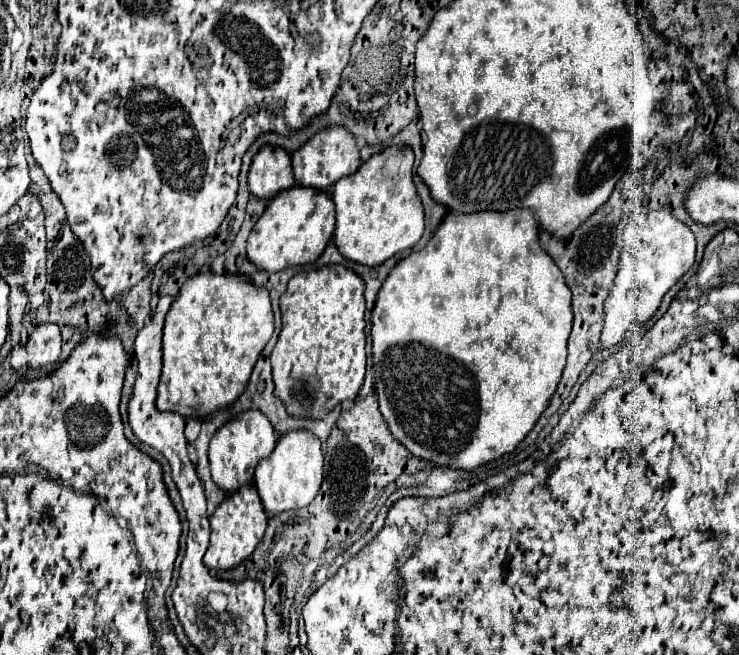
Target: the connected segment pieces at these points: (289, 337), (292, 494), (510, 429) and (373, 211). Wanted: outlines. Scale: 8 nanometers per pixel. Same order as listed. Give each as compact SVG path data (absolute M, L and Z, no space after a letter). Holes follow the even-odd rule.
M339 264L323 266L311 272L301 272L289 280L285 294L281 296L281 312L283 312L283 330L271 352L275 396L279 396L279 400L285 404L291 416L321 420L337 404L345 400L355 400L363 384L365 362L367 362L365 334L363 334L365 330L363 280L359 280L359 274Z
M307 430L289 432L287 436L281 436L273 454L261 460L255 470L255 488L269 516L279 516L281 512L309 506L319 492L321 482L323 482L321 442L315 434Z
M509 210L509 212L475 212L455 214L449 212L439 224L433 238L425 248L411 252L403 258L387 276L379 288L375 308L371 314L371 338L373 338L373 362L375 362L375 392L379 396L381 414L389 426L389 432L401 442L413 456L427 460L433 466L449 466L461 470L473 470L489 460L515 450L515 446L529 434L543 410L547 408L565 368L567 338L573 324L571 312L571 290L567 288L563 272L551 260L551 256L539 246L539 224L531 210Z
M407 146L387 148L363 162L355 176L339 180L333 190L333 202L337 206L335 244L347 260L379 266L393 254L413 248L423 236L425 214L413 184L413 150ZM391 156L401 156L401 166L395 176L383 176L383 164Z

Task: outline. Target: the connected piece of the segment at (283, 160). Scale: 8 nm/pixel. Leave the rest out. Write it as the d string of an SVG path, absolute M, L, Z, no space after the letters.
M265 144L253 158L249 168L249 190L253 196L269 200L275 194L295 186L291 176L291 156L279 148Z

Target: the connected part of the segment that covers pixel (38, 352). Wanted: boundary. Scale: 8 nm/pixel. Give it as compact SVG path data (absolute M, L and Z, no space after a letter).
M41 324L29 336L27 342L29 368L43 368L55 364L61 352L61 332L57 324Z

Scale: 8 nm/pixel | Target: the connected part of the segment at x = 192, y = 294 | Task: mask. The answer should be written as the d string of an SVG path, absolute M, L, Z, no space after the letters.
M195 274L183 286L171 310L165 318L163 328L163 372L157 386L155 406L161 412L177 412L183 418L205 420L213 412L231 406L245 390L253 366L273 334L273 308L269 292L255 286L243 276L231 274Z

